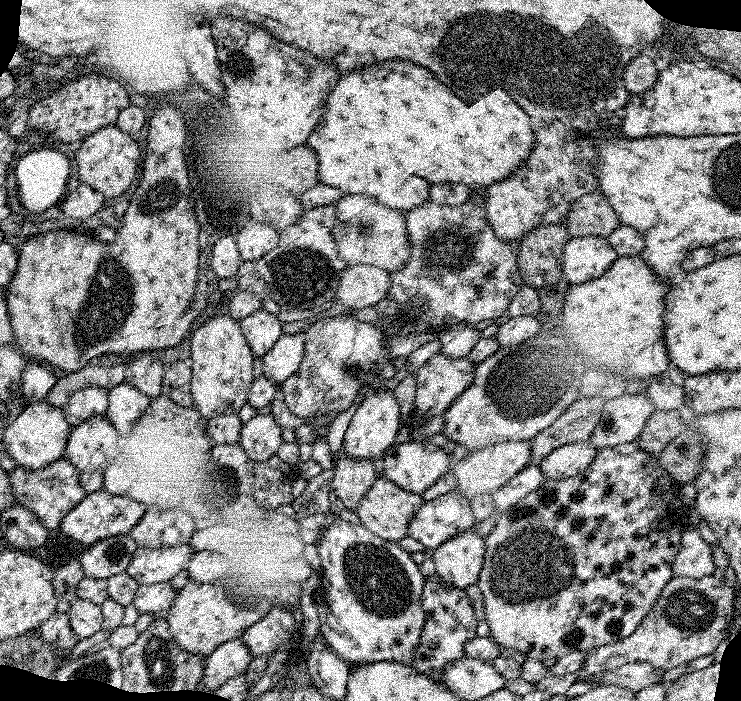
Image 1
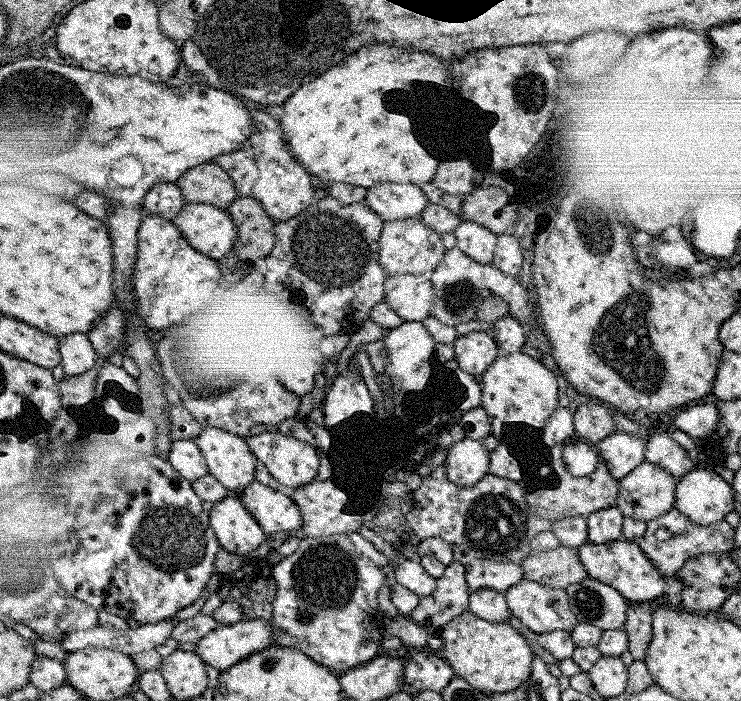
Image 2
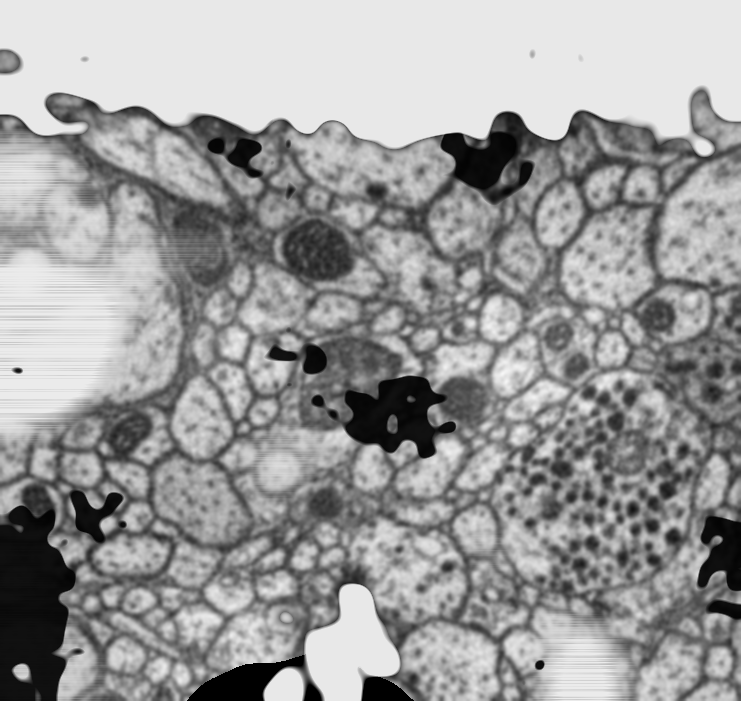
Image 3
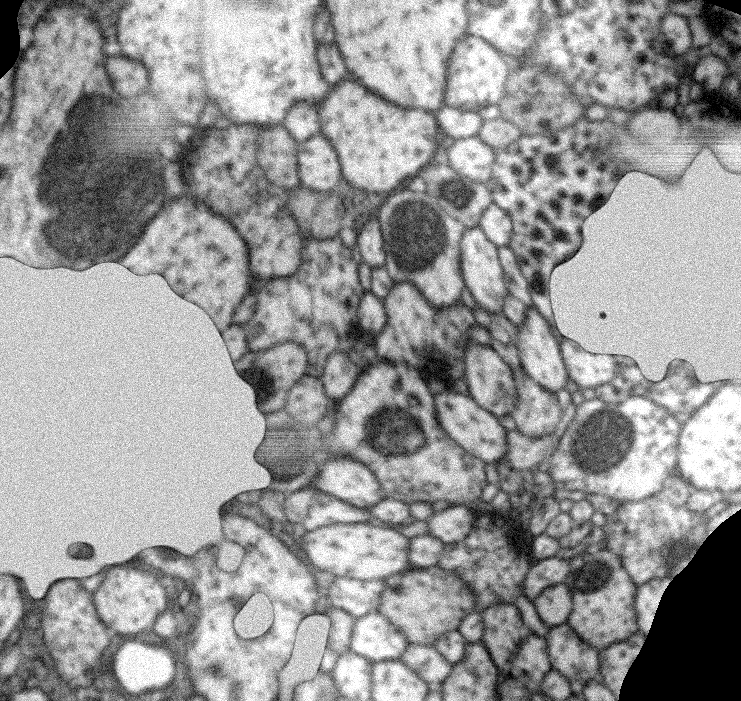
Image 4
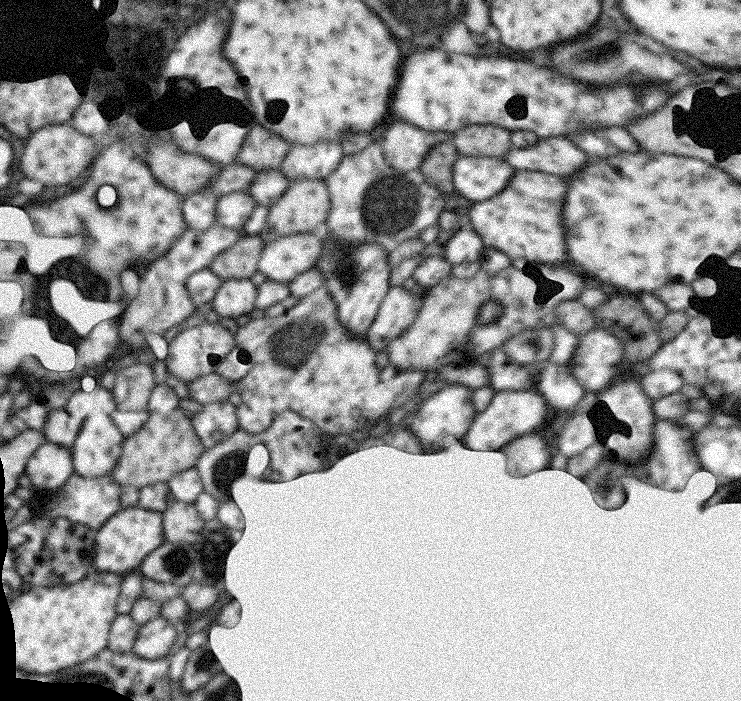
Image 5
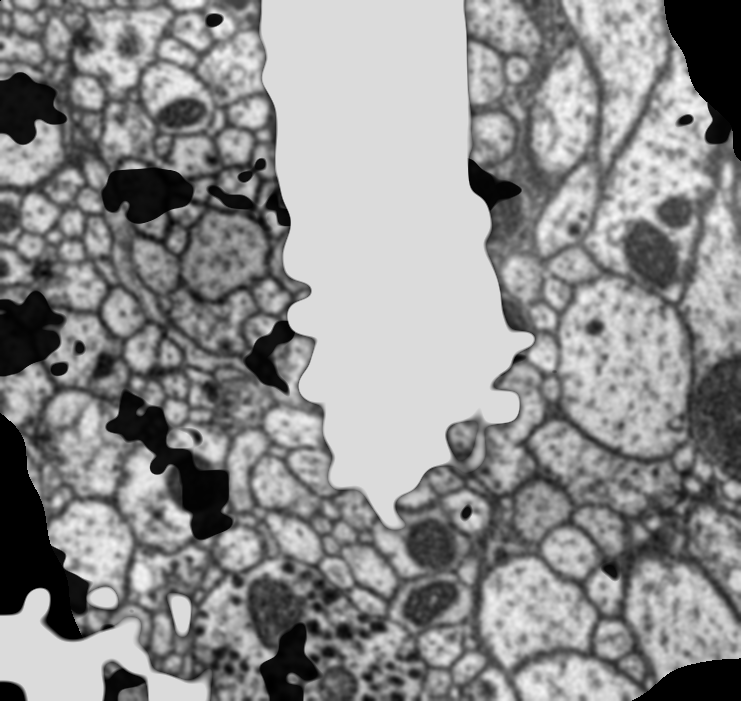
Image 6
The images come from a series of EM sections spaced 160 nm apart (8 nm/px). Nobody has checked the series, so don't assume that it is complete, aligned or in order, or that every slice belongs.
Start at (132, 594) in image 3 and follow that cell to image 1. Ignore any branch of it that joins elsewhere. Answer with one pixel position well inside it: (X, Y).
(152, 566)

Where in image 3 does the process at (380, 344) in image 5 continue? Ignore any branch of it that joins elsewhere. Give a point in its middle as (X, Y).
(453, 391)

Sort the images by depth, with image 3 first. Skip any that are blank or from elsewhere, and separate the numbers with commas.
3, 6, 4, 1, 2, 5

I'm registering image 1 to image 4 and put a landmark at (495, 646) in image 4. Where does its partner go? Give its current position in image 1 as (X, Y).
(154, 528)

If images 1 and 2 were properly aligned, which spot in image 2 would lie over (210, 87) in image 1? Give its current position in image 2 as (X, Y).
(558, 107)

